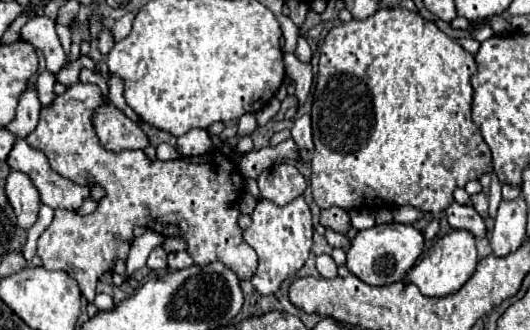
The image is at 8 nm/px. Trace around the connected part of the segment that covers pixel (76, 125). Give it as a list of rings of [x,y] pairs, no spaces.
[[[77,81],[63,95],[59,95],[51,107],[41,109],[41,119],[35,131],[27,137],[27,143],[35,149],[47,153],[51,167],[69,177],[73,183],[81,185],[101,185],[105,189],[105,197],[97,203],[97,209],[91,215],[75,215],[75,211],[55,211],[53,223],[41,233],[37,241],[37,255],[43,261],[45,269],[61,269],[77,279],[81,293],[87,301],[95,297],[95,285],[99,277],[113,269],[115,259],[127,259],[133,227],[143,225],[151,231],[171,237],[183,237],[187,241],[187,253],[193,257],[195,265],[209,265],[213,261],[221,261],[239,279],[251,279],[257,269],[257,253],[249,245],[245,245],[243,229],[237,219],[241,217],[239,199],[245,195],[245,179],[231,157],[227,157],[219,149],[211,149],[199,157],[181,157],[175,161],[151,161],[145,151],[125,149],[121,153],[113,153],[101,147],[95,129],[93,129],[93,113],[103,103],[101,89],[93,83]]]

